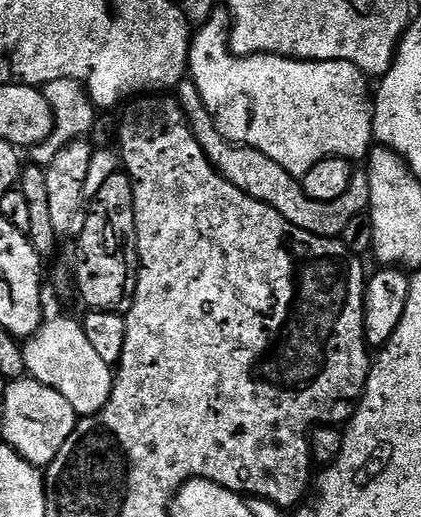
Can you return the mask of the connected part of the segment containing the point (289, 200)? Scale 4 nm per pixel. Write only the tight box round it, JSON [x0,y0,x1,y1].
[177,82,371,237]

